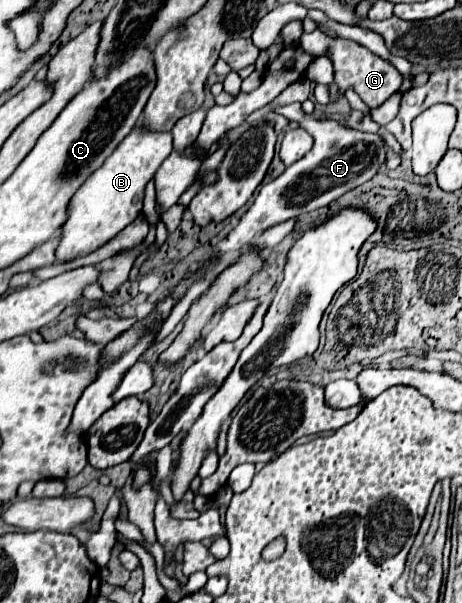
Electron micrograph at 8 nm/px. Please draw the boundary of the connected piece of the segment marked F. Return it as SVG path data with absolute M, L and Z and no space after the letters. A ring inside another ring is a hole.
M300 102L276 108L276 112L280 112L288 120L296 120L314 138L314 146L304 158L288 166L276 180L268 182L260 190L258 198L254 200L250 210L242 216L240 224L214 248L214 254L218 258L228 250L240 250L242 246L252 242L252 238L258 232L264 232L274 224L280 224L288 218L296 218L310 210L328 206L330 202L338 200L342 194L350 192L352 188L368 182L378 172L378 168L386 162L386 144L380 134L354 130L344 126L338 120L328 120L328 118L320 120L314 114L306 114Z

